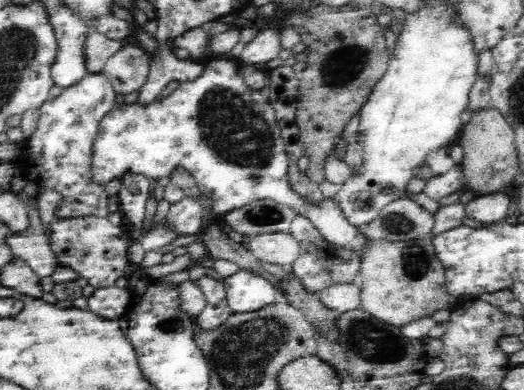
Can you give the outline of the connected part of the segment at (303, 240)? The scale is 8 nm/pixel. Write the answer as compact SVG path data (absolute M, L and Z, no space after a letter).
M296 215L291 223L290 235L300 243L300 256L294 261L295 275L302 280L310 291L322 292L323 289L334 285L334 283L351 283L358 281L358 271L361 257L352 253L351 250L339 249L339 246L331 245L312 226L309 219Z

